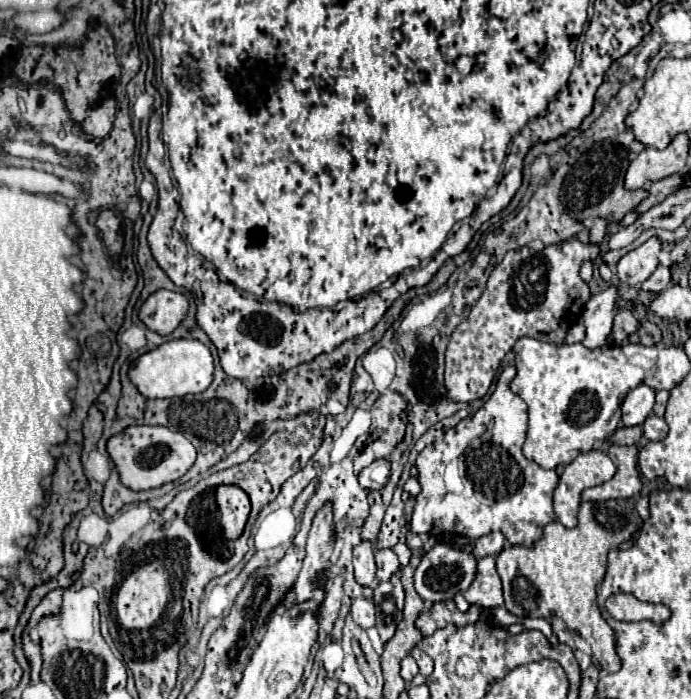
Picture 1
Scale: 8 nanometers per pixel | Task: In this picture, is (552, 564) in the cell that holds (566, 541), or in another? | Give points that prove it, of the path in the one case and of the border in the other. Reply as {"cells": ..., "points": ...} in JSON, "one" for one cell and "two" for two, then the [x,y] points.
{"cells":"one","points":[[557,555]]}

